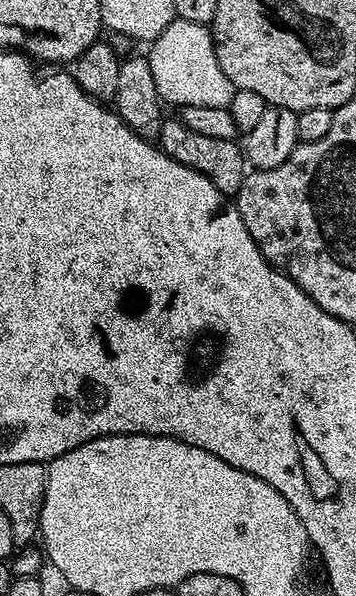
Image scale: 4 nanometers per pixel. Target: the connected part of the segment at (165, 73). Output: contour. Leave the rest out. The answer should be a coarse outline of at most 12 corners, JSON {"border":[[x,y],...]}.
{"border":[[174,17],[148,50],[162,103],[229,107],[209,26]]}

